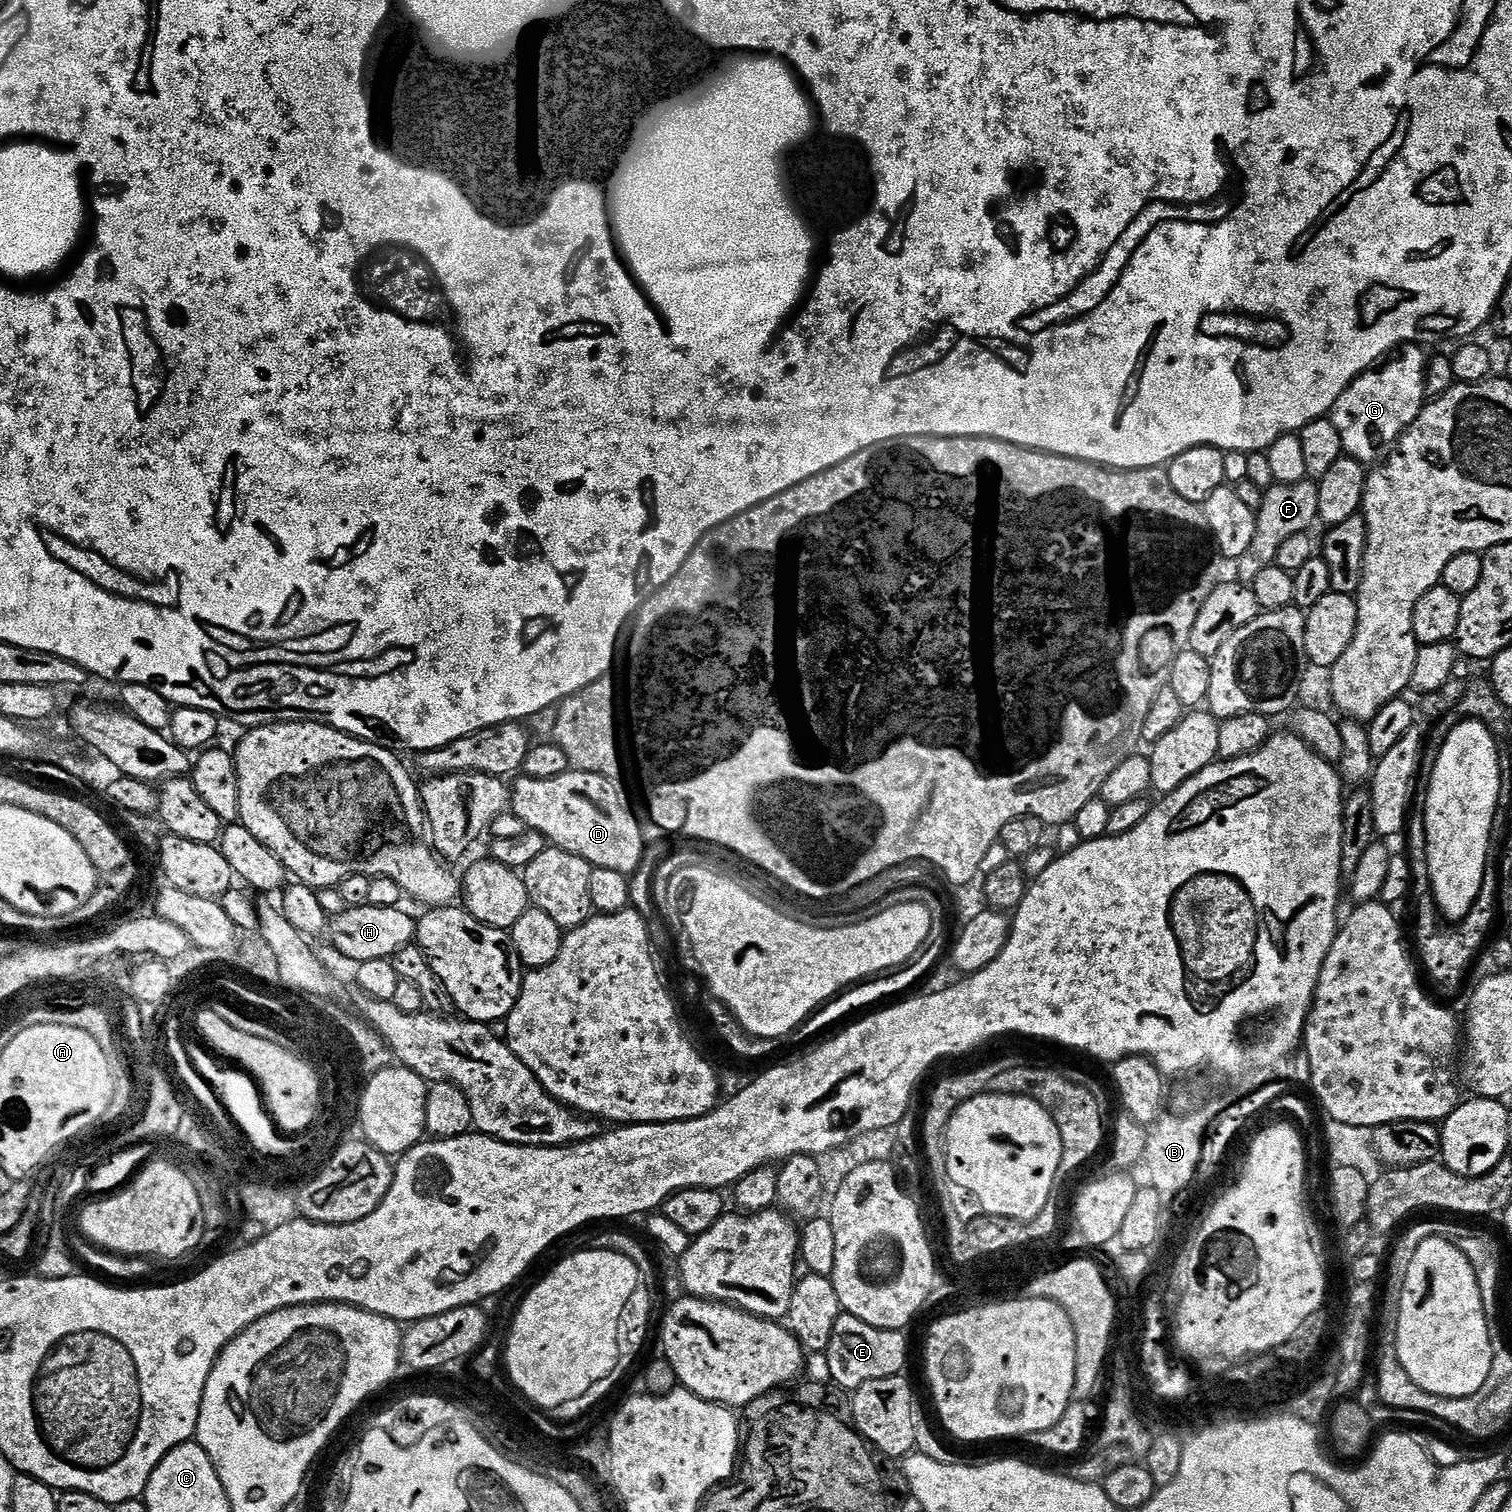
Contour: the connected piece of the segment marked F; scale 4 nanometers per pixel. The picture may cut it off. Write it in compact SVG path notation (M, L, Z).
M1307 479L1297 484L1278 484L1267 489L1264 501L1256 512L1256 533L1254 542L1250 542L1250 550L1242 554L1238 561L1240 567L1239 583L1251 586L1258 574L1267 567L1275 565L1279 547L1288 538L1296 534L1307 533L1311 524L1318 520L1318 490L1313 481Z

